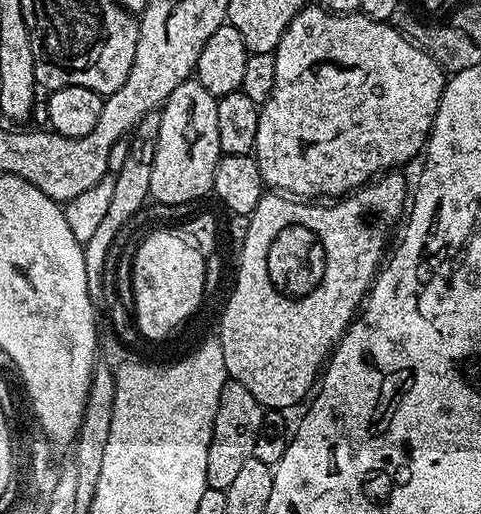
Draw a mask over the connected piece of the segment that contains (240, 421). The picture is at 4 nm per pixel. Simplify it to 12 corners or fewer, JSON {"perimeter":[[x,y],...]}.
{"perimeter":[[228,379],[207,459],[207,486],[227,491],[252,460],[265,409]]}

